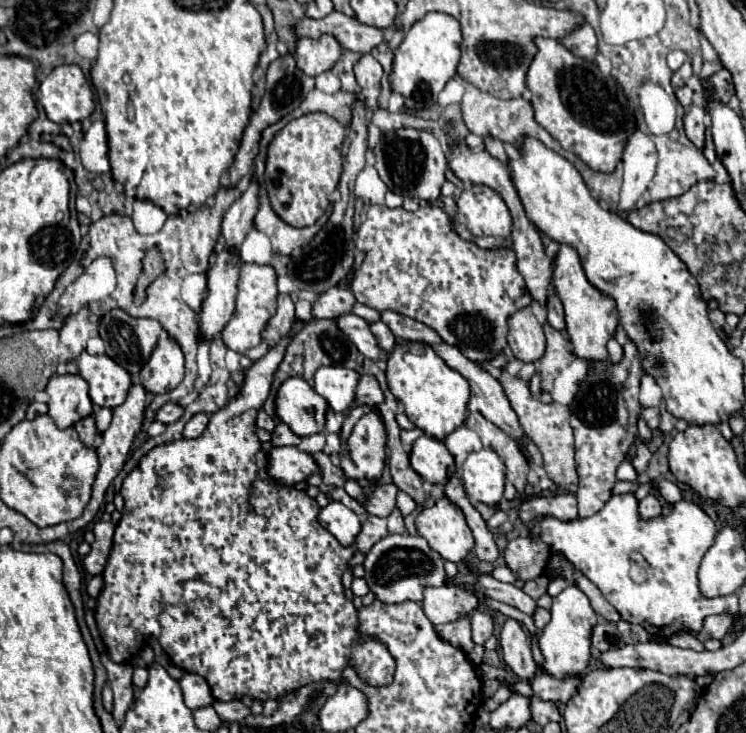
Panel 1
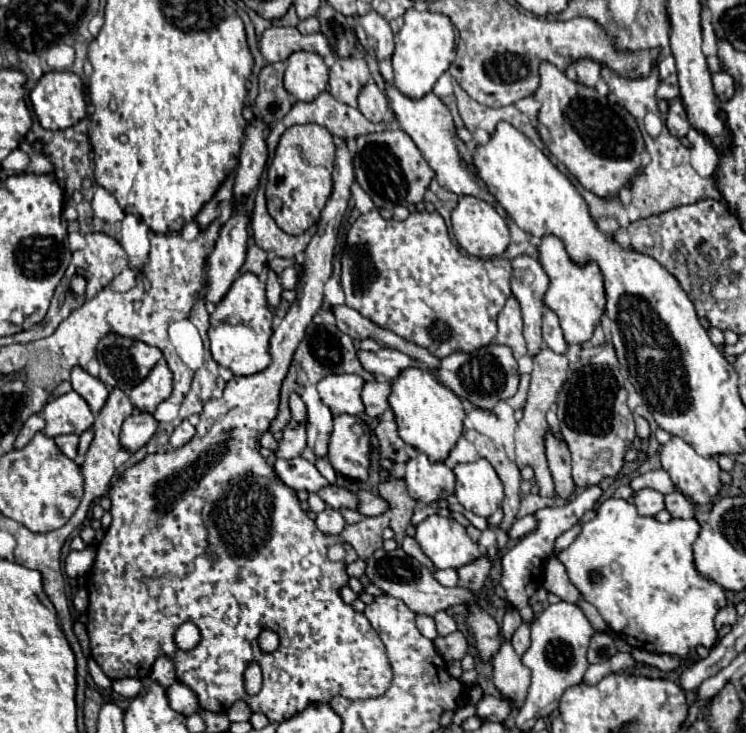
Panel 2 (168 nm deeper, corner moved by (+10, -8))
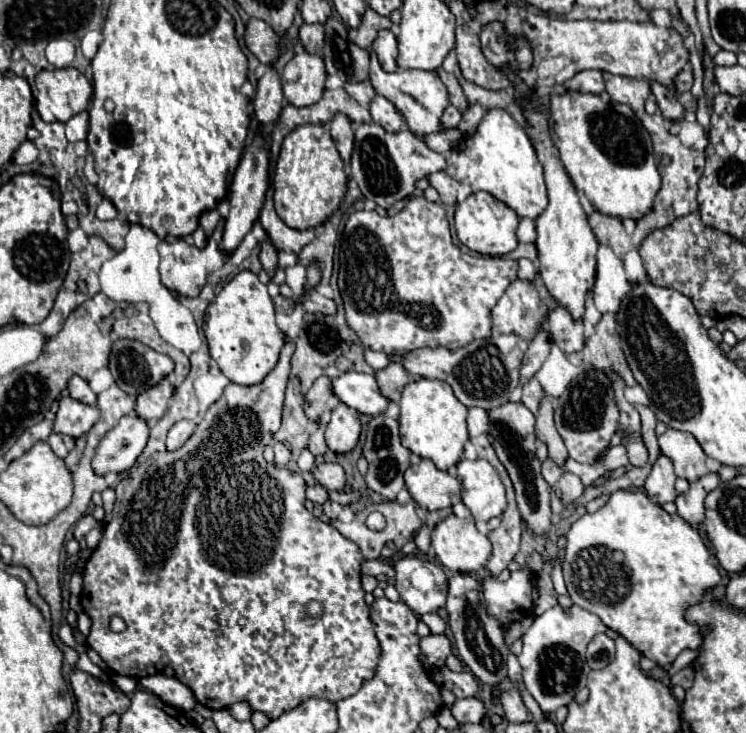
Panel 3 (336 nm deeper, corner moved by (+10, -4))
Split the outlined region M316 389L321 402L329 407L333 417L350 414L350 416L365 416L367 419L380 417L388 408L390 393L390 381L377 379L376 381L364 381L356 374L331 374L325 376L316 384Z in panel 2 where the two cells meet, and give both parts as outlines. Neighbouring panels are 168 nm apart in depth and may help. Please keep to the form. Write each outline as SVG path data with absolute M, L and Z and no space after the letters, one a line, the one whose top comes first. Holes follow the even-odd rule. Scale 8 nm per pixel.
M331 374L316 384L321 402L329 407L333 417L350 414L364 416L361 401L362 386L365 381L356 374Z
M377 379L365 381L362 386L361 401L364 405L364 416L367 419L380 417L388 408L390 381Z

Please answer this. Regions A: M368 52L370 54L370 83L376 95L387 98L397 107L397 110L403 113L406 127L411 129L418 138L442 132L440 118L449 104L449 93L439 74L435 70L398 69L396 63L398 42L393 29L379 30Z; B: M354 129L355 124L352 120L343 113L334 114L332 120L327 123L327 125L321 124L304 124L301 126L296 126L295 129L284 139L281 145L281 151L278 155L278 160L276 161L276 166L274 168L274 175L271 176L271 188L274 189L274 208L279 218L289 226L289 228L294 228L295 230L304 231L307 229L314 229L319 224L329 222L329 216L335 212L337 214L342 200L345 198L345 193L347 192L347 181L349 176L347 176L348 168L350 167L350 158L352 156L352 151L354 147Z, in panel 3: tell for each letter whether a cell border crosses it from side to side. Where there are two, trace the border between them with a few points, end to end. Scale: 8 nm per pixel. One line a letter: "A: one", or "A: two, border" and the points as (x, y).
A: two, border (373, 47), (377, 61), (386, 71), (391, 72), (398, 69)
B: two, border (327, 125), (340, 158), (347, 168)

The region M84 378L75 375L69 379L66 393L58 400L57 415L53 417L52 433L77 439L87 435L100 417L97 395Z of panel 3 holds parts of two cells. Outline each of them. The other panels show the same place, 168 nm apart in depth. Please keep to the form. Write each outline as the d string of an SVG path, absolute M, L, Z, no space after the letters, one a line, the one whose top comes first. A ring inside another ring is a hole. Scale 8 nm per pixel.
M75 375L69 379L66 393L73 400L94 406L97 403L97 395L90 388L90 384L87 383L84 378Z
M67 393L58 400L57 415L53 417L52 433L65 434L77 439L87 435L100 417L97 406L90 406L70 398Z

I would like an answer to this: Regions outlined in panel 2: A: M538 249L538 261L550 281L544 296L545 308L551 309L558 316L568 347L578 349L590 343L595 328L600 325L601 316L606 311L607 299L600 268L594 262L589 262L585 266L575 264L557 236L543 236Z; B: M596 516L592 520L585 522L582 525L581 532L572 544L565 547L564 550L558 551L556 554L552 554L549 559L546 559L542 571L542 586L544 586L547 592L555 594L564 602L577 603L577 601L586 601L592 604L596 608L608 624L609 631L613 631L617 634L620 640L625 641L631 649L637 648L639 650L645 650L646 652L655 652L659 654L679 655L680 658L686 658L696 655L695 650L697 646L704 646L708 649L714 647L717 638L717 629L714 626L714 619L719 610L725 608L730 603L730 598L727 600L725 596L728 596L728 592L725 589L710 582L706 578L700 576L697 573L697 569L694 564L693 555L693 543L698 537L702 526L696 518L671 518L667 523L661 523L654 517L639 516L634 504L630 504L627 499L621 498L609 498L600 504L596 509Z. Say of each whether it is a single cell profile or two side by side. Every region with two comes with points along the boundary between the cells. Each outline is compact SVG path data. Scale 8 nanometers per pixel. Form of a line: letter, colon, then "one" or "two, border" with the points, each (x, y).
A: one
B: two, border (555, 554), (556, 559), (564, 567), (568, 578), (584, 600)

